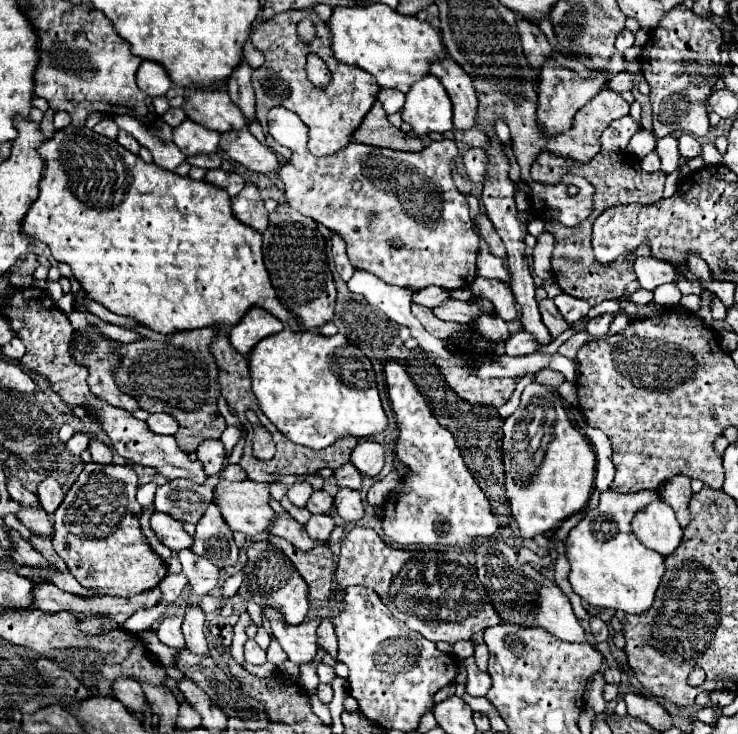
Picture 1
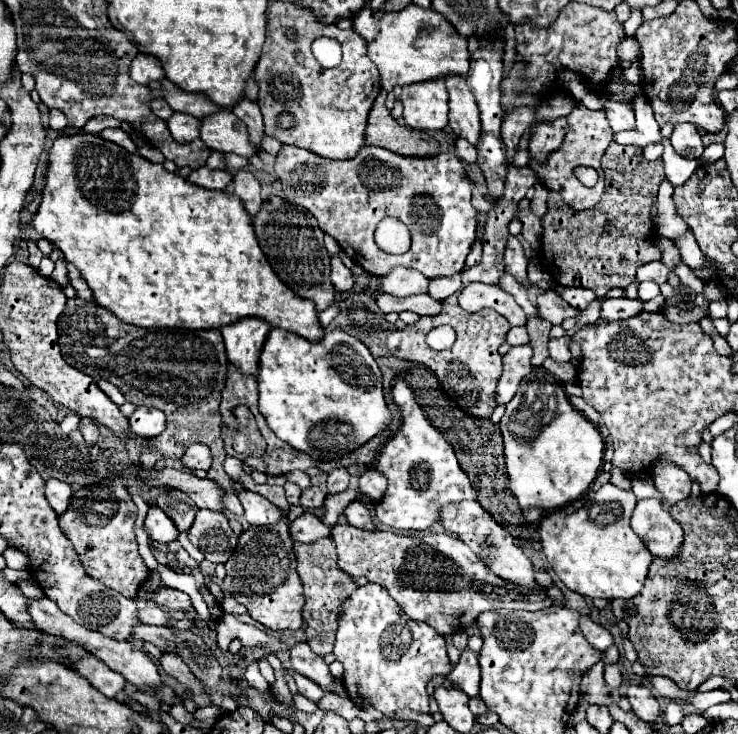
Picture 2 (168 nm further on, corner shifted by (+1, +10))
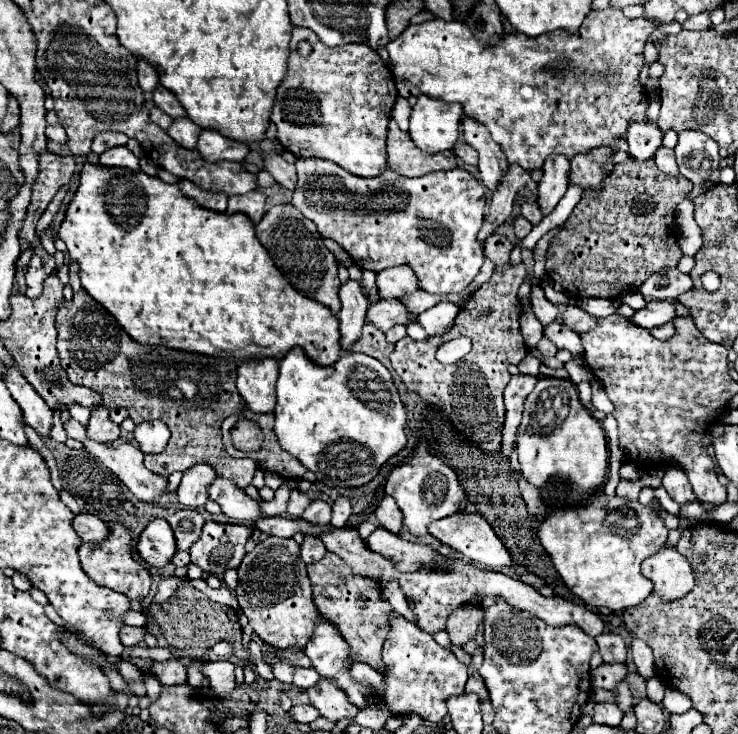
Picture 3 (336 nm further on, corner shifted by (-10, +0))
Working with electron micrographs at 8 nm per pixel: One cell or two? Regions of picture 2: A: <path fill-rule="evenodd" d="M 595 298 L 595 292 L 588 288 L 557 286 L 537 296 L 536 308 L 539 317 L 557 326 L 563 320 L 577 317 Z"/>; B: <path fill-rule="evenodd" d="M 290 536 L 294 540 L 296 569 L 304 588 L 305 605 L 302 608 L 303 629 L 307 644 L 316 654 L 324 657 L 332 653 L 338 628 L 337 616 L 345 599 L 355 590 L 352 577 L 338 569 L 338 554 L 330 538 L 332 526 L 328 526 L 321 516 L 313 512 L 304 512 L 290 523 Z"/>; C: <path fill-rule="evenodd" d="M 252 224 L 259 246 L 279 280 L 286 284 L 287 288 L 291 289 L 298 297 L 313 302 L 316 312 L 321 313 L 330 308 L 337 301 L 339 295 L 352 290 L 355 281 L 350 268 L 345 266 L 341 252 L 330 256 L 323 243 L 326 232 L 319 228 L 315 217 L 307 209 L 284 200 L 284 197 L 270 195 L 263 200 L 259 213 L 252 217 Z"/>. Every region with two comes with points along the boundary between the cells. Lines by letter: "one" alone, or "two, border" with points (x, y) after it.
A: two, border (557, 288), (559, 296), (580, 311)
B: two, border (329, 537), (322, 537), (309, 543), (294, 541)
C: two, border (331, 256), (329, 260), (329, 278), (332, 286), (339, 294)

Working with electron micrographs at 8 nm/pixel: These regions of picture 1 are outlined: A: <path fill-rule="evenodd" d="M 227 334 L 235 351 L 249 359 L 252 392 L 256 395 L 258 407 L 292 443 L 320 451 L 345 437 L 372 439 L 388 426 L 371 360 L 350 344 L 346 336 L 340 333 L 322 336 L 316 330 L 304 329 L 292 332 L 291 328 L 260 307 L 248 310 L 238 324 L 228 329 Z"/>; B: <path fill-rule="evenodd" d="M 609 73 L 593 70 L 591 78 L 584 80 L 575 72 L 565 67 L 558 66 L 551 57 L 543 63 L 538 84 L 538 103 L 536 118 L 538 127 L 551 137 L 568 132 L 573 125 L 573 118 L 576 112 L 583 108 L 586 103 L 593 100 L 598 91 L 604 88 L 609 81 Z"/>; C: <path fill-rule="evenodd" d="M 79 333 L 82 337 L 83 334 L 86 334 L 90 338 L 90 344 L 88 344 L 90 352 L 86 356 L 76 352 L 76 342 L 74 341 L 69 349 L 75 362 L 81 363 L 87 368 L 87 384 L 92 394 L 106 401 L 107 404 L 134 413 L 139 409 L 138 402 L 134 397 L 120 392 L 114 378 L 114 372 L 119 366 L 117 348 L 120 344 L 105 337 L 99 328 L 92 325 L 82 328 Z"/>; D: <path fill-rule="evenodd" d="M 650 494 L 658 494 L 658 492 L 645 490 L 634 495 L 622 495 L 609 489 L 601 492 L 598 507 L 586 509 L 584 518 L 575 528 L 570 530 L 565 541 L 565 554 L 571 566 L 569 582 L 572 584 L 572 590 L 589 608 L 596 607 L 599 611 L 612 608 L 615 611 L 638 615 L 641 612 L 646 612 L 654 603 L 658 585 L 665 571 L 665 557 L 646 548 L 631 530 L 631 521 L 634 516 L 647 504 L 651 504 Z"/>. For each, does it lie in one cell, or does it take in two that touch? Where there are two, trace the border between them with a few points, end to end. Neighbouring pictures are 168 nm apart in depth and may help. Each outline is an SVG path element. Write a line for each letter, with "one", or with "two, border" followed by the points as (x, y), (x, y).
A: two, border (285, 326), (279, 331), (264, 337), (249, 352), (248, 357)
B: one
C: one
D: one

